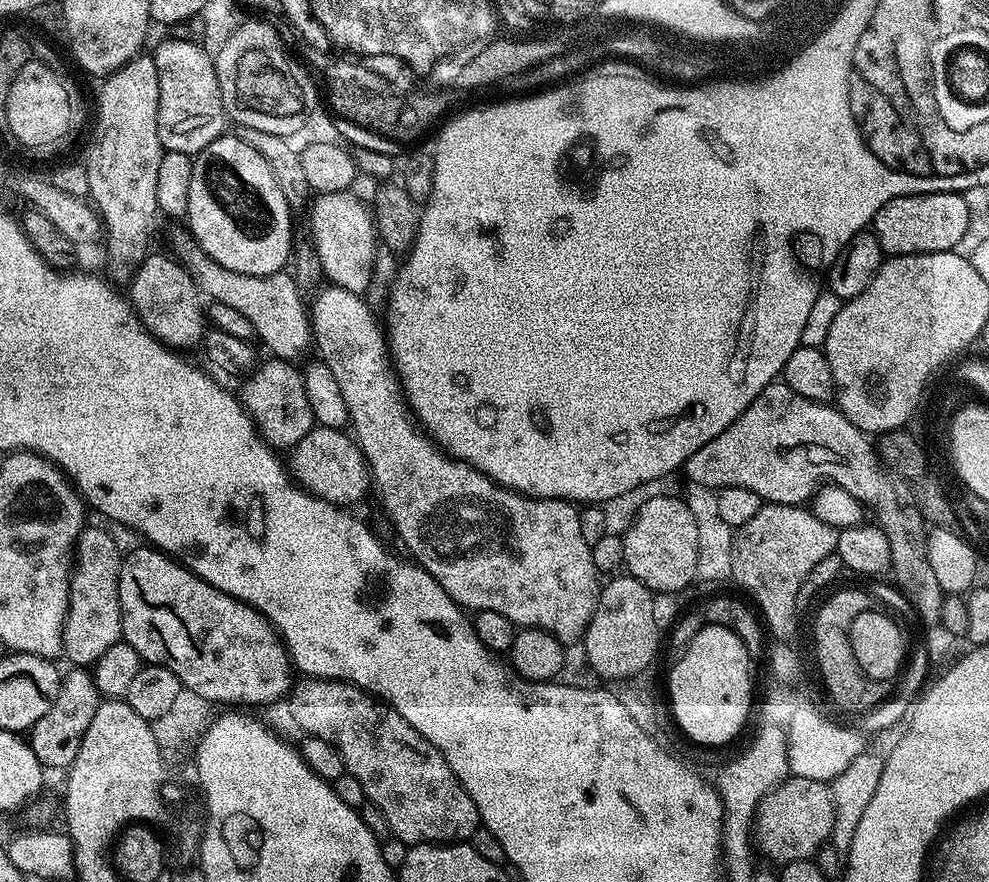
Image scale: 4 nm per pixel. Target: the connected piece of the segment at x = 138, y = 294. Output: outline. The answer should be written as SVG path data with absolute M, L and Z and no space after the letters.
M149 254L142 263L136 265L132 278L132 307L140 315L140 321L147 326L148 331L178 350L188 350L184 348L199 340L201 343L206 332L206 308L192 275L179 259L171 260L168 256Z

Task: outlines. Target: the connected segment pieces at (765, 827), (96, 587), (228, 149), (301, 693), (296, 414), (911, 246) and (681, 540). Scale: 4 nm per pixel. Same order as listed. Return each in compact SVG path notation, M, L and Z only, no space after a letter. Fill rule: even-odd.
M792 776L769 793L759 806L754 827L755 843L783 866L795 860L812 860L831 841L835 804L825 781Z
M85 527L76 539L74 545L74 563L70 568L68 581L68 613L64 619L64 646L63 655L69 656L76 666L95 665L96 659L110 646L121 643L122 640L122 610L120 609L120 595L118 594L118 578L120 577L120 562L122 551L116 545L116 540L108 532L100 528Z
M234 134L219 136L210 146L195 153L190 178L190 206L186 223L192 227L191 239L214 262L226 266L226 270L238 274L269 276L281 271L289 263L292 254L293 229L290 203L279 189L271 172L271 166L258 151L240 141Z
M315 678L297 679L290 689L290 695L286 700L286 705L287 704L288 712L292 715L293 722L301 728L301 733L322 738L322 742L330 742L336 747L338 754L342 754L345 773L354 778L358 778L358 782L362 782L362 790L366 790L367 803L378 806L378 810L382 810L382 814L386 814L386 822L390 822L390 830L395 839L401 840L403 844L409 846L414 844L468 842L471 841L474 830L481 827L480 815L474 806L474 802L470 798L470 794L466 794L466 790L458 782L454 770L450 770L446 758L442 758L440 751L434 746L430 746L430 742L426 742L426 738L422 738L422 734L418 734L418 730L414 730L414 726L410 726L410 722L406 722L406 718L402 718L402 714L398 714L398 710L394 710L391 704L369 693L363 692L362 689L343 680L317 680Z
M268 358L265 364L263 361L256 371L243 381L244 389L239 389L238 392L240 403L256 421L261 435L277 450L295 449L296 443L306 438L308 431L314 427L304 377L301 369L296 367L295 363L287 360Z
M927 192L894 198L878 210L874 234L880 249L889 257L911 256L917 252L950 252L961 240L969 219L969 201L958 192Z
M679 495L652 496L636 512L632 525L622 532L624 563L627 575L642 582L653 593L680 592L698 577L698 526L687 508L687 502Z

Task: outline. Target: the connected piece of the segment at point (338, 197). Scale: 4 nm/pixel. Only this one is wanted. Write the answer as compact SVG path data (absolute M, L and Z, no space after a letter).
M352 190L319 193L312 204L310 227L323 275L340 288L364 294L372 284L378 237L369 205L367 208L354 193Z

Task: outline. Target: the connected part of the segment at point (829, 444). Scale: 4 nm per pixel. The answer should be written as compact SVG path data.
M773 382L764 387L762 394L758 394L758 398L754 398L754 402L750 402L750 406L746 406L746 410L742 410L742 414L738 414L738 418L734 418L734 422L730 422L726 430L722 430L722 434L710 438L706 446L690 454L686 465L687 479L715 490L742 486L746 490L754 490L754 494L758 494L761 501L769 504L797 506L811 501L816 495L817 487L825 482L846 490L846 494L850 494L864 505L865 509L870 510L871 515L872 512L876 515L875 523L886 534L886 542L890 542L890 576L896 579L901 594L912 603L913 610L926 623L939 625L946 593L942 586L938 586L938 577L930 567L930 558L926 554L929 533L926 521L919 507L911 503L904 504L899 490L896 489L897 481L890 475L877 449L872 449L868 440L871 440L869 433L851 424L835 407L819 404L810 398L802 398L802 394L794 394L794 390L790 390L790 386L783 382Z

